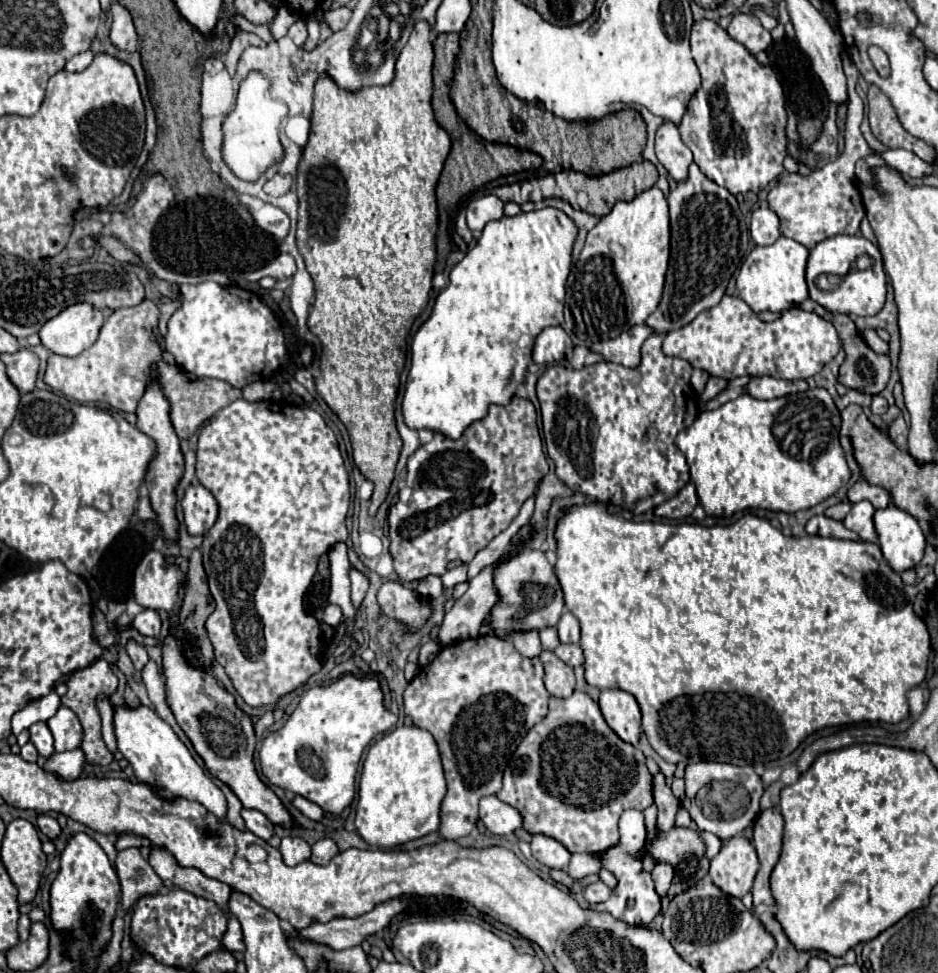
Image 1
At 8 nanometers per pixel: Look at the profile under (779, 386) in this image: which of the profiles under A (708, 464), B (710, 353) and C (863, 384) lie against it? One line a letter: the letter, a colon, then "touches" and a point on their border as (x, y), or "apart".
A: touches (776, 397)
B: touches (779, 378)
C: apart

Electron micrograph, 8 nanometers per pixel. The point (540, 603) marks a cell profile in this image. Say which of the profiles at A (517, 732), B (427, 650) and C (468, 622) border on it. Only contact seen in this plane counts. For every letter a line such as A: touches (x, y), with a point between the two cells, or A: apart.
A: touches (499, 636)
B: apart
C: touches (496, 588)

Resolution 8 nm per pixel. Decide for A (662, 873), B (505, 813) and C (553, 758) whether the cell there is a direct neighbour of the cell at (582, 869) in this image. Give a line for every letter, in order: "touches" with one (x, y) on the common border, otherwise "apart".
A: apart
B: apart
C: touches (587, 852)

